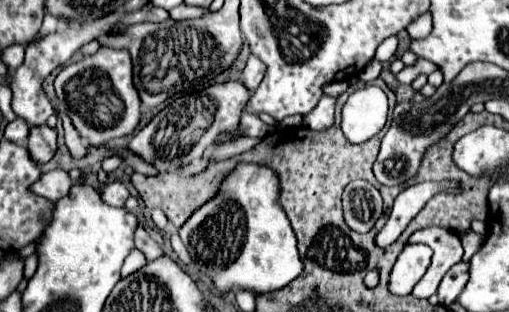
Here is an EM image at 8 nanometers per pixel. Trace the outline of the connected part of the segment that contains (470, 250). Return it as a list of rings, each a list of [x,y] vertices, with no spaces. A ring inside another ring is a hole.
[[[467,229],[467,231],[463,231],[461,233],[461,243],[463,243],[463,249],[465,249],[465,255],[463,255],[463,261],[469,261],[477,251],[479,251],[479,247],[481,247],[481,243],[483,243],[483,235],[477,235],[475,231],[471,231],[471,229]]]

